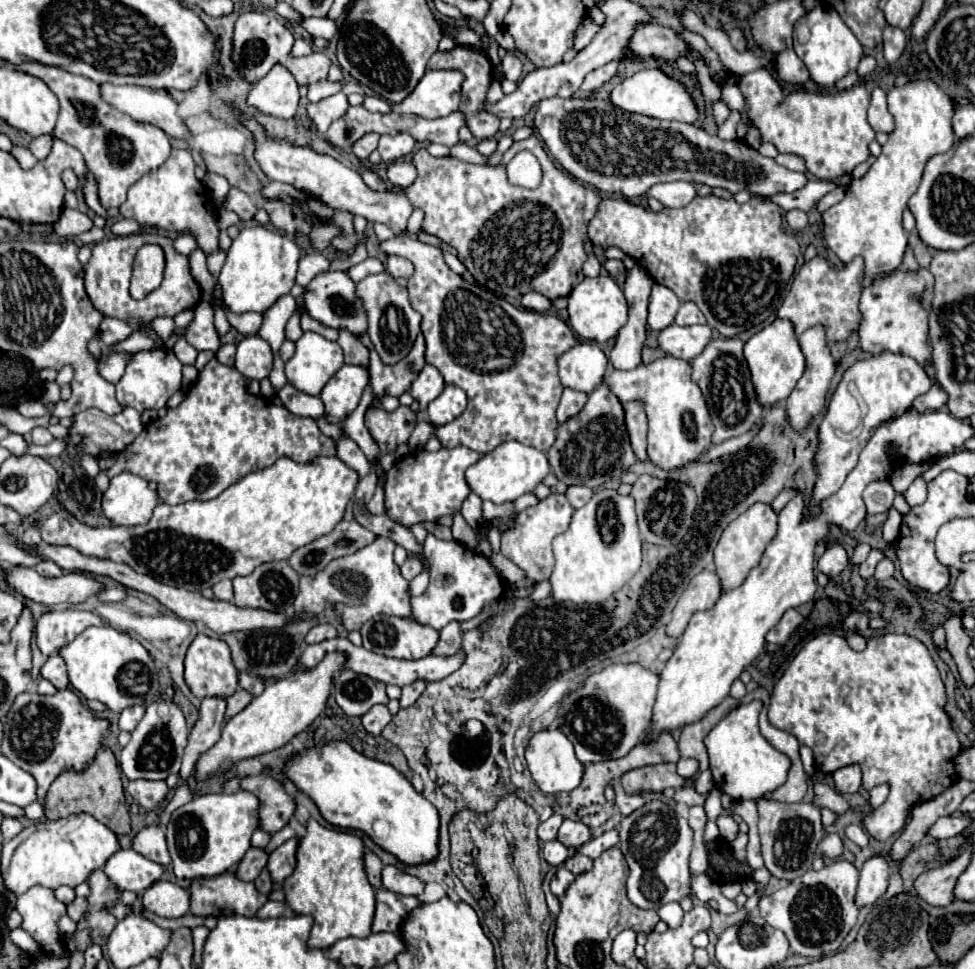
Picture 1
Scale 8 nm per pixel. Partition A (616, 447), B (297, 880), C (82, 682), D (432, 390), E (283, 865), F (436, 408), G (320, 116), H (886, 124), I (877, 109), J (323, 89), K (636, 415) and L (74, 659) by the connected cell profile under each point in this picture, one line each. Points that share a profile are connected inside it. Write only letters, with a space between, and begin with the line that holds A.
A
B
C L
D
E
F
G
H I
J
K

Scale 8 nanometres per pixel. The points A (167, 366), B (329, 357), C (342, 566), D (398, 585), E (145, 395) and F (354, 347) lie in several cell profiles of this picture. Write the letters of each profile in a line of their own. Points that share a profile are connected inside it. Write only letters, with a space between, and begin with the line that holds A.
A E
B
C D
F

